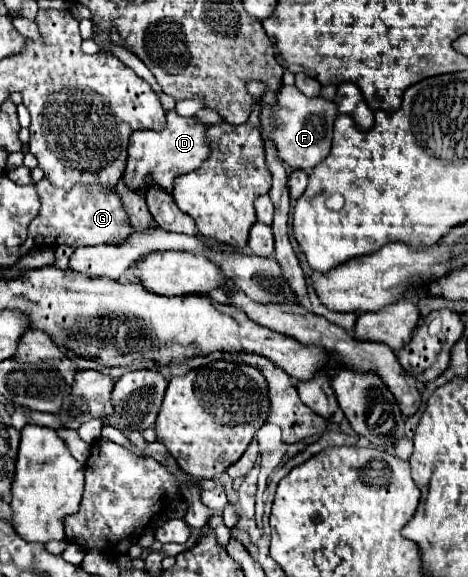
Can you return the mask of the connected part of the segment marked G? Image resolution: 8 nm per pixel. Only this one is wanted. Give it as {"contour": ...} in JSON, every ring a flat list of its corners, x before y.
{"contour":[[41,180,35,184,41,208,39,214,29,224,27,240,19,246,21,254,27,254,35,248,55,248,67,244,71,248,81,246,97,246,97,244,121,244,133,234,133,226,127,222,127,212,121,204,121,196,115,190,103,190,101,186,83,188,83,184,75,184,69,192,49,184,49,180]]}

